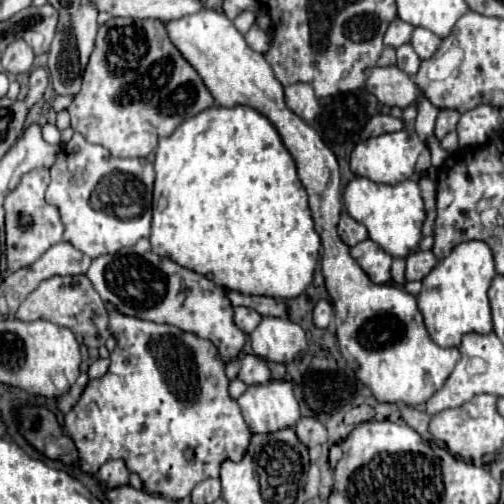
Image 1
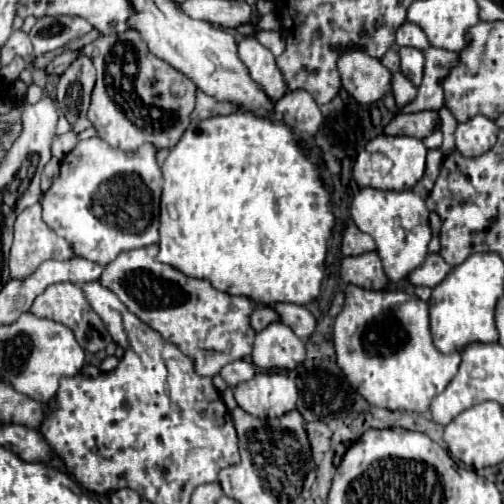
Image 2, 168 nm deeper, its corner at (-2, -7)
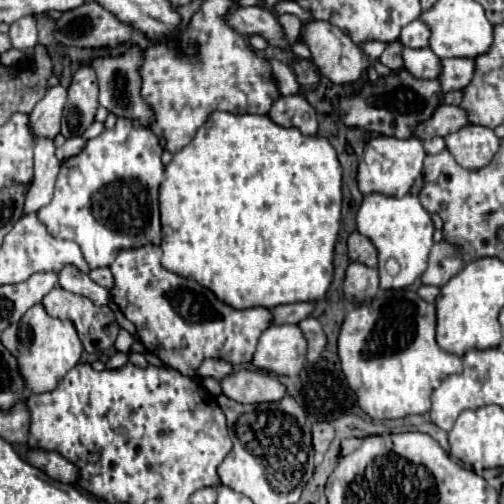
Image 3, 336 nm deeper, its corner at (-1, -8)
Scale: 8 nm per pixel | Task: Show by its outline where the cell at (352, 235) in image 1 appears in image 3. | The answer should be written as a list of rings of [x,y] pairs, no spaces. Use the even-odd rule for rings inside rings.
[[[357,230],[351,232],[349,238],[347,238],[347,252],[349,252],[349,258],[353,262],[361,262],[361,264],[377,268],[377,250],[375,250],[375,246],[371,244],[369,238],[361,236]]]

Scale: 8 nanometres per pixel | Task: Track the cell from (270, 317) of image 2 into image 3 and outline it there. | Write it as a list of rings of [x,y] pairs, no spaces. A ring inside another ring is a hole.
[[[297,302],[297,304],[283,304],[275,306],[271,310],[273,324],[297,324],[299,320],[307,318],[311,314],[311,304],[309,302]]]

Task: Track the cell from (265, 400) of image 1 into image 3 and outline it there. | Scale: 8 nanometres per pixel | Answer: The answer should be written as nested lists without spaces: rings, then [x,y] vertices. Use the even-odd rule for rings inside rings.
[[[237,370],[221,380],[223,394],[239,404],[273,404],[287,396],[287,388],[269,372]]]

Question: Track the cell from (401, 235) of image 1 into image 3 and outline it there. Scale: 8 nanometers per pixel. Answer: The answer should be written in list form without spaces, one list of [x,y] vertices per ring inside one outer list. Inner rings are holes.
[[[367,194],[357,210],[357,230],[367,236],[379,252],[379,288],[381,290],[401,290],[411,286],[427,268],[427,256],[433,246],[433,222],[429,212],[423,208],[421,200],[413,194],[403,198],[385,194]],[[393,258],[399,262],[399,274],[391,276],[385,270],[385,262]]]

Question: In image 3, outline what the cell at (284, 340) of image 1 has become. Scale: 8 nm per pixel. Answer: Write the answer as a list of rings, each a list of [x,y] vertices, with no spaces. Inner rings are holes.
[[[269,326],[257,344],[251,364],[273,374],[297,376],[303,370],[307,342],[297,326]]]

